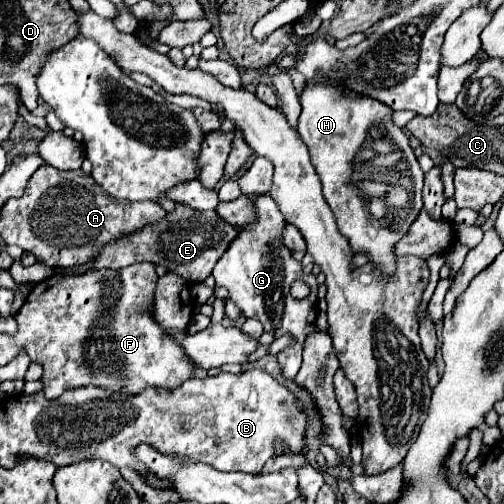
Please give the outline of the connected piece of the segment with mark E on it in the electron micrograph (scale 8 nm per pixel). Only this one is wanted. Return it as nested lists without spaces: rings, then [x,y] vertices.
[[[177,204],[175,212],[169,212],[159,224],[153,224],[153,228],[145,226],[127,240],[109,242],[97,256],[95,270],[123,268],[135,262],[153,262],[157,266],[167,268],[169,272],[179,274],[187,282],[203,282],[211,274],[217,258],[221,258],[221,254],[227,250],[235,234],[237,228],[225,224],[225,220],[217,216],[217,212],[211,210],[201,212],[201,210],[191,210],[185,204]]]

